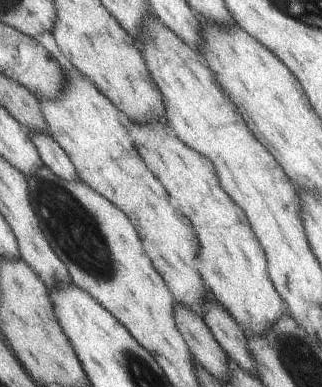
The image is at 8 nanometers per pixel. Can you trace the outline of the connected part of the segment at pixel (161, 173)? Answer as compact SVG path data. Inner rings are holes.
M149 120L147 123L129 121L128 134L133 140L135 149L146 163L149 171L163 184L171 199L177 203L180 213L189 218L195 230L198 242L196 261L199 273L206 291L211 293L234 318L242 325L247 336L260 336L264 329L284 312L281 299L269 277L268 263L265 252L259 243L258 237L251 229L245 212L227 195L221 187L213 163L198 151L185 145L175 134L171 133L166 123L159 120Z

